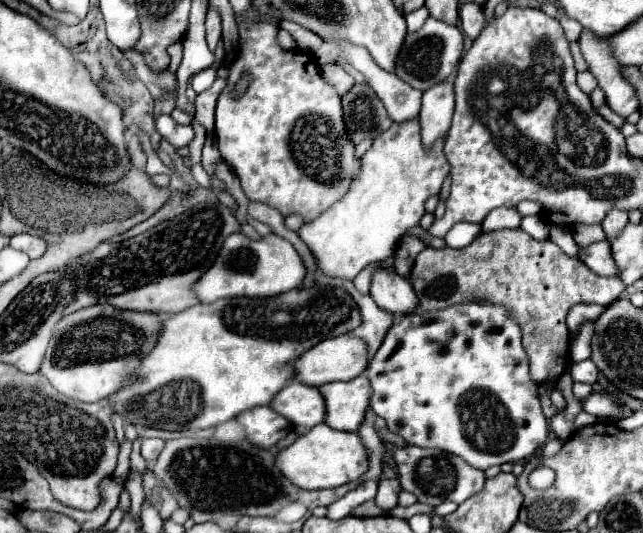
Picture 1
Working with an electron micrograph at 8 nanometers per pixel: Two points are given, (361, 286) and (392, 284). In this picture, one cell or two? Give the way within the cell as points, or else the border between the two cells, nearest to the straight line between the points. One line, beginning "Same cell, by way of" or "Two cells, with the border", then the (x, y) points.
Two cells, with the border (369, 294), (369, 289), (371, 286), (371, 277), (373, 277), (373, 273), (375, 273), (377, 269), (393, 269)

